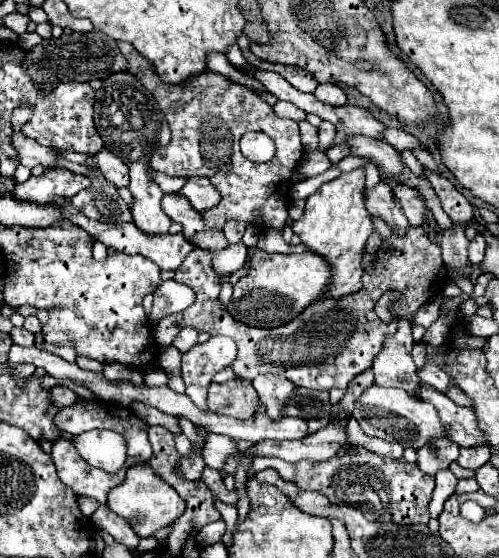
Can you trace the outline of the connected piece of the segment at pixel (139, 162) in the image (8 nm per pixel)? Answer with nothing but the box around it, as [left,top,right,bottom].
[95,72,171,236]

